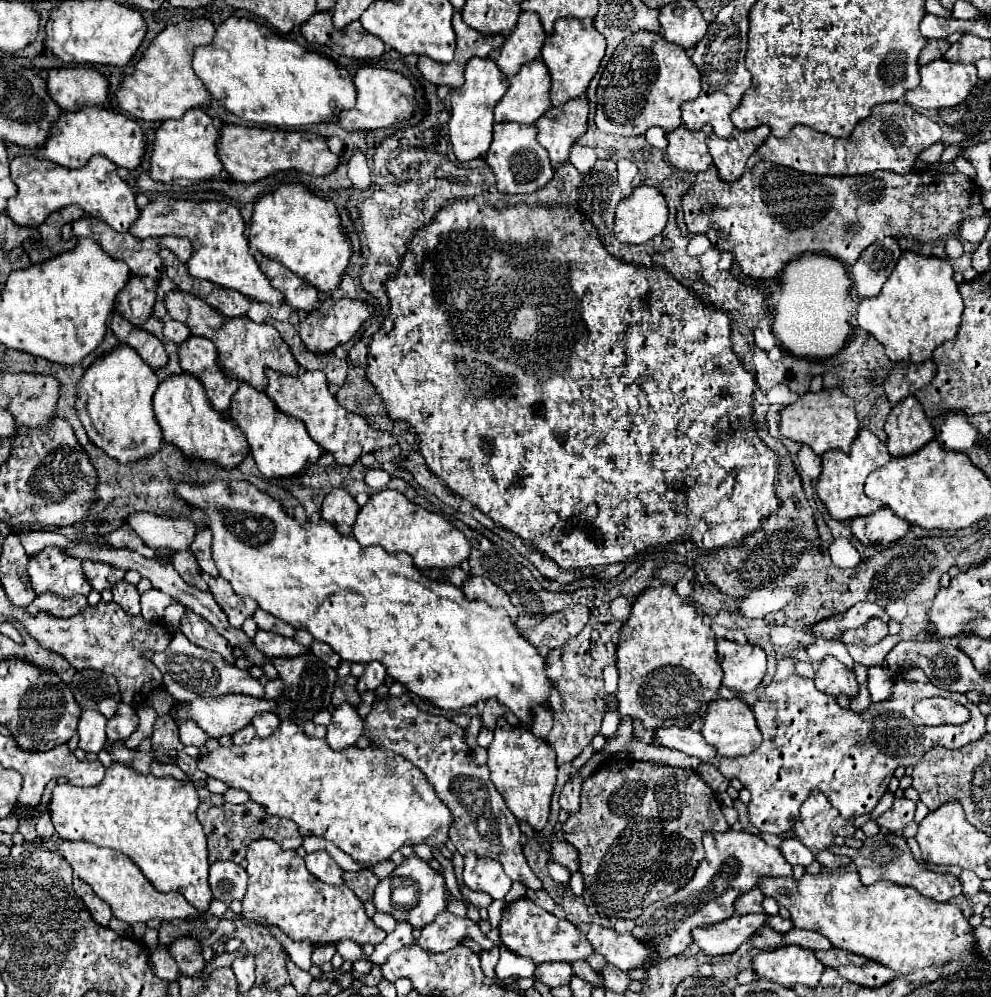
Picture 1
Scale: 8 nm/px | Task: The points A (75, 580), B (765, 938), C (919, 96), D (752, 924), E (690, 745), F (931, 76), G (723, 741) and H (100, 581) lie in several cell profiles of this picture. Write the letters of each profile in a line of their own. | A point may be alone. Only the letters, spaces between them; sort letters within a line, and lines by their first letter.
A
B
C F
D
E
G
H

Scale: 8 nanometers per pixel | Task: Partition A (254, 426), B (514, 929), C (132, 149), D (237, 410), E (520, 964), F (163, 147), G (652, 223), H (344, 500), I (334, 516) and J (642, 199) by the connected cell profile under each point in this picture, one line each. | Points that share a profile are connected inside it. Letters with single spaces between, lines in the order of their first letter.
A D
B
C
E
F
G J
H I

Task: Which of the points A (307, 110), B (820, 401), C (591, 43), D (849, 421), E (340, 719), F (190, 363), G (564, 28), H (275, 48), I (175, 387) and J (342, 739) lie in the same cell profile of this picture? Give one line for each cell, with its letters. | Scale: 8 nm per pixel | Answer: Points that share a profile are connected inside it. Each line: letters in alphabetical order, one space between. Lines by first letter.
A H
B D
C G
E J
F
I

